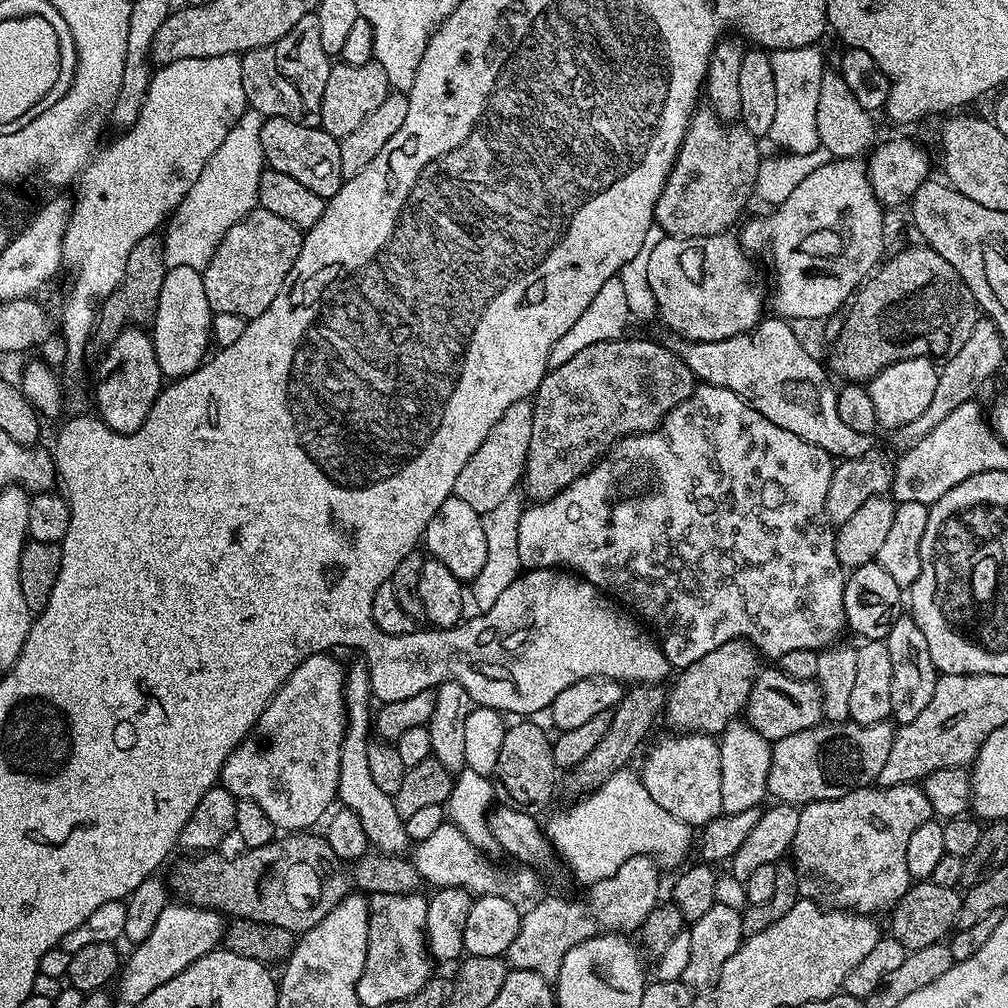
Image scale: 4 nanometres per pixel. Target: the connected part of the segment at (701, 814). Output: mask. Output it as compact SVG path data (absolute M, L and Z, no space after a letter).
M686 732L671 734L665 740L660 740L648 752L644 760L644 769L639 769L638 775L644 781L646 790L662 810L670 810L674 818L678 818L689 826L709 824L714 817L722 812L722 758L717 737L703 732Z

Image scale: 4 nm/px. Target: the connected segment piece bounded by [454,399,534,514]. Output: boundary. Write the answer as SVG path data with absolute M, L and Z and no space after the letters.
M531 399L514 402L508 407L506 414L494 422L490 434L486 434L486 442L474 450L474 458L462 466L462 474L458 474L458 482L454 482L454 495L462 498L474 510L486 513L499 506L511 492L517 491L524 478L524 467L528 461L530 450L530 434L534 410Z

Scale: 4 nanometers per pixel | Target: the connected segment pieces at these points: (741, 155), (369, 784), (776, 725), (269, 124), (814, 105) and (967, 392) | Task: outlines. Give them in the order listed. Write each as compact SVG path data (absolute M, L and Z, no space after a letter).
M708 106L697 107L688 124L688 132L682 138L682 146L676 155L674 166L666 180L666 186L656 203L655 223L670 236L719 236L744 212L748 199L753 199L762 153L757 137L751 136L743 124L730 125L721 120Z
M367 663L348 664L344 678L344 705L348 721L340 755L340 774L338 776L338 800L343 807L358 814L362 830L366 830L369 845L380 854L400 854L409 847L410 841L404 829L405 817L398 814L396 801L387 796L370 775L370 761L366 754L370 737L374 732L374 677Z
M768 666L759 673L746 705L746 722L770 742L798 734L798 730L815 728L824 720L824 695L816 680L799 680Z
M270 116L262 126L261 144L267 167L290 174L290 178L302 182L306 190L314 190L314 194L327 198L338 194L344 184L340 140L319 126L311 128L308 122L290 120L287 116Z
M819 47L791 48L772 52L774 90L778 93L778 107L774 113L774 126L767 134L784 154L810 154L820 147L818 138L818 102L824 94L824 56Z
M987 318L977 319L974 331L970 333L970 338L966 338L962 350L958 350L958 354L949 356L943 361L939 369L938 387L934 390L934 399L931 400L930 406L926 406L924 413L914 418L914 422L898 429L901 445L907 446L918 442L918 438L930 434L930 430L934 430L938 422L946 419L952 411L958 410L962 402L976 400L978 396L976 391L1003 366L1004 352L1006 352L1006 345L1002 342L995 322Z

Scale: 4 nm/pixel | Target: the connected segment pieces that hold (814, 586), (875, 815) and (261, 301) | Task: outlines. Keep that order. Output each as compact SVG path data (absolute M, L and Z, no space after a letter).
M701 383L692 391L690 398L676 404L674 410L665 414L659 428L623 436L569 488L564 488L548 500L529 503L518 522L518 558L528 570L564 569L583 576L595 588L627 606L641 621L651 625L659 639L660 649L666 654L669 665L676 670L690 667L698 662L698 658L710 654L710 650L718 650L718 646L731 640L748 641L756 647L761 657L768 659L769 656L772 662L779 662L782 654L790 654L790 650L820 652L833 647L839 641L836 639L846 632L846 572L836 557L834 525L826 514L826 490L830 490L833 467L832 455L817 444L806 442L806 438L798 438L798 434L790 434L790 430L782 430L782 426L776 426L770 422L770 418L758 414L758 410L754 410L754 406L738 394L722 386Z
M916 782L889 788L869 786L848 792L842 798L811 800L800 808L798 834L791 847L793 855L796 854L794 863L801 897L829 908L855 910L861 914L887 913L895 908L910 887L906 846L914 830L934 816L930 798L926 798L923 787Z
M255 207L247 216L243 216L222 238L218 250L214 250L214 258L202 270L204 285L206 286L206 298L210 302L213 313L238 314L245 321L253 320L258 314L262 314L274 302L278 290L282 290L282 282L286 282L286 274L290 274L290 266L294 266L294 258L304 245L304 232L296 228L286 218L278 218L278 214L270 214L270 210Z

